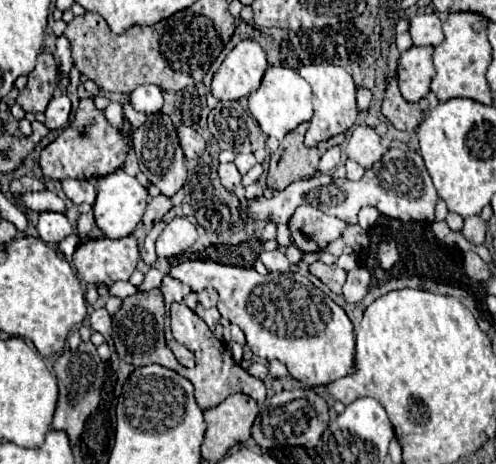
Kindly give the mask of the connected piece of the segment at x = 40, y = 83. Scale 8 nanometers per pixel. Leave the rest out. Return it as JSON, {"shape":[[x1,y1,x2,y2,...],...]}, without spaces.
{"shape":[[40,53,34,71,28,75,28,85,18,97,18,103,22,105,24,111,30,113,46,111,56,87,58,87,56,61,50,53]]}

